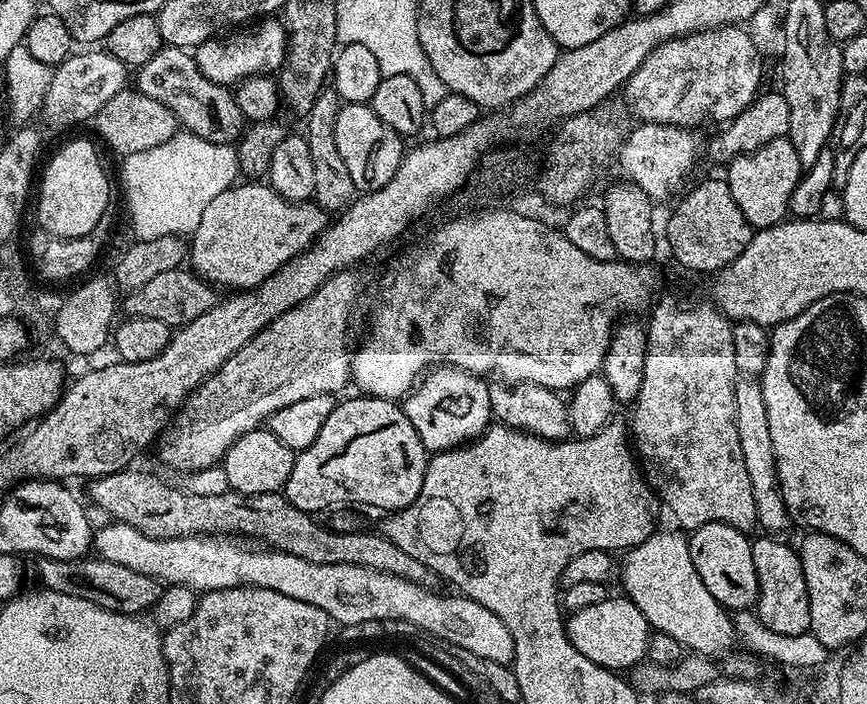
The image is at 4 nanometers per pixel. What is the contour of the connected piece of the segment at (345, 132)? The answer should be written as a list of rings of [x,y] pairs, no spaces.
[[[341,103],[334,138],[338,145],[338,154],[342,154],[342,162],[346,162],[350,178],[354,178],[354,186],[360,194],[386,186],[386,182],[390,182],[390,178],[394,178],[397,173],[406,151],[405,137],[390,130],[368,104]]]

